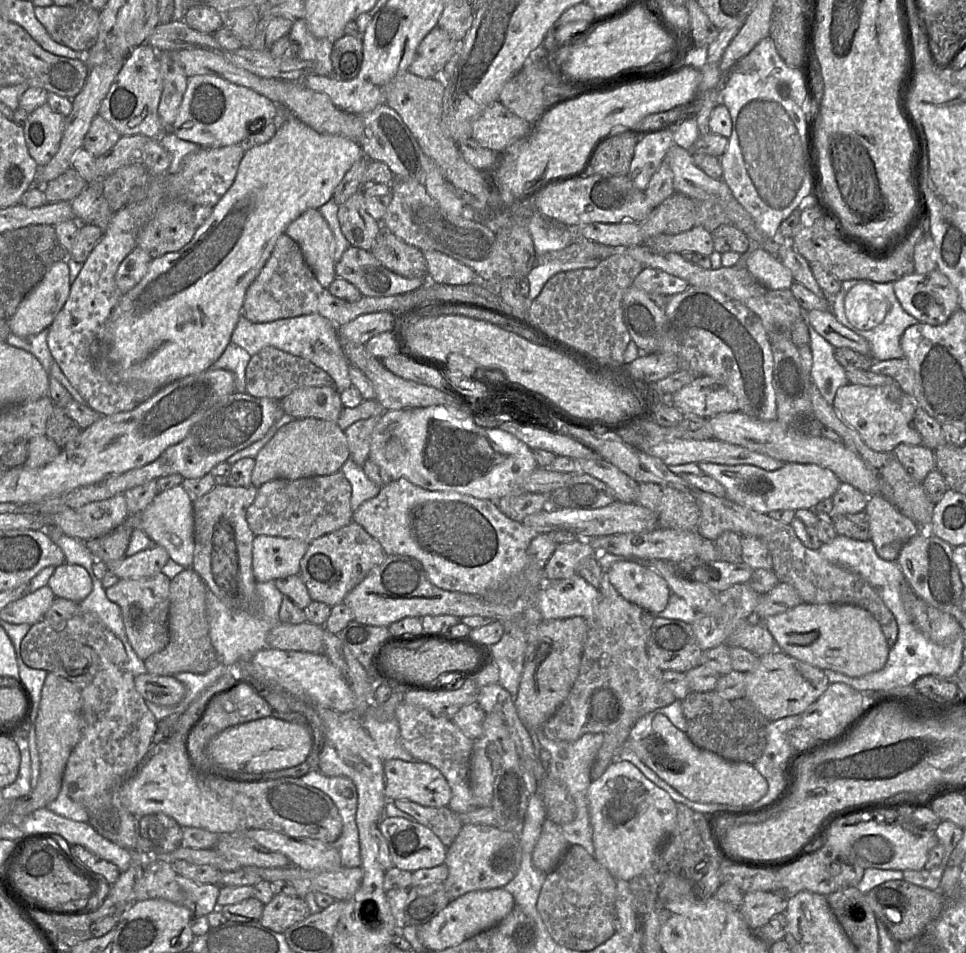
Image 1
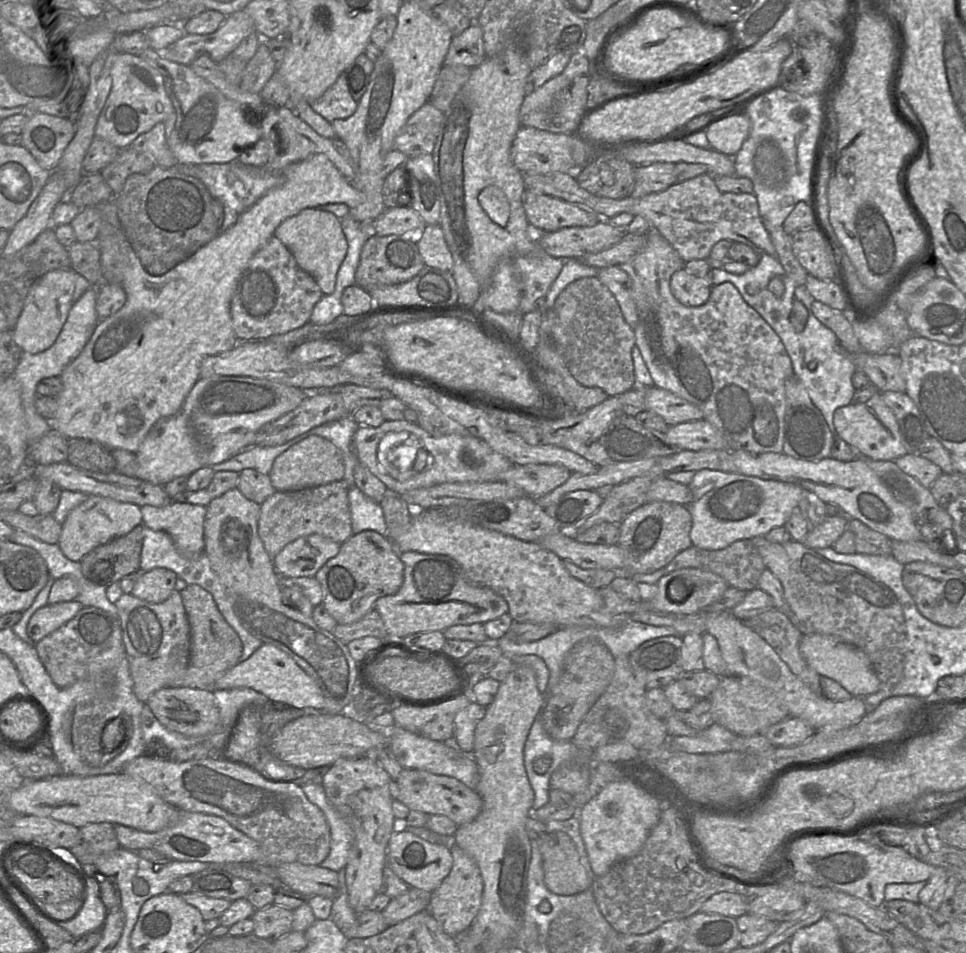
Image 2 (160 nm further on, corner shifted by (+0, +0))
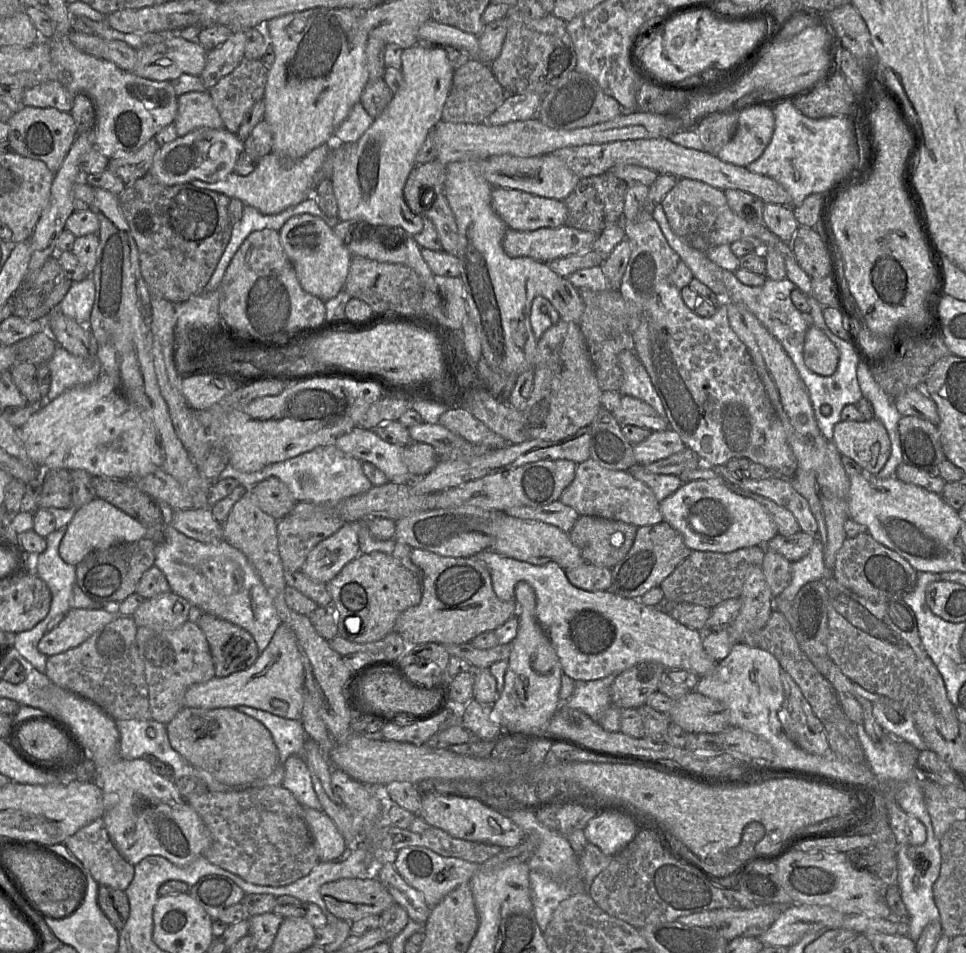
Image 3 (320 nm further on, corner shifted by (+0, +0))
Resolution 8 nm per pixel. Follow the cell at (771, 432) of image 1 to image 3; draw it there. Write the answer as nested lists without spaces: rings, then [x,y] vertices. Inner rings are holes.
[[[674,430],[653,431],[648,438],[633,445],[635,465],[644,466],[665,459],[685,448],[686,445]]]

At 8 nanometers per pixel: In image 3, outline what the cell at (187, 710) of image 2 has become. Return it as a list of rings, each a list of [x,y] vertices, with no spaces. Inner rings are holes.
[[[182,707],[165,727],[174,750],[191,766],[210,773],[229,788],[257,786],[281,765],[269,730],[236,708]]]

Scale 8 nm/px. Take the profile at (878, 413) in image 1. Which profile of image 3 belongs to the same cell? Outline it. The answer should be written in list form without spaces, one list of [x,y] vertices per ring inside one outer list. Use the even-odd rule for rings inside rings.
[[[877,418],[840,421],[834,426],[833,443],[841,455],[857,462],[864,472],[877,475],[890,454],[891,441]]]

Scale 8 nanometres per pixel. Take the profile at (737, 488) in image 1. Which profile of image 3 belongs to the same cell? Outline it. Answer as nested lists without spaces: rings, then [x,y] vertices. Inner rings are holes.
[[[720,479],[684,483],[660,503],[663,521],[678,531],[692,551],[730,553],[755,545],[764,546],[777,533],[767,510],[756,500],[734,491]]]

